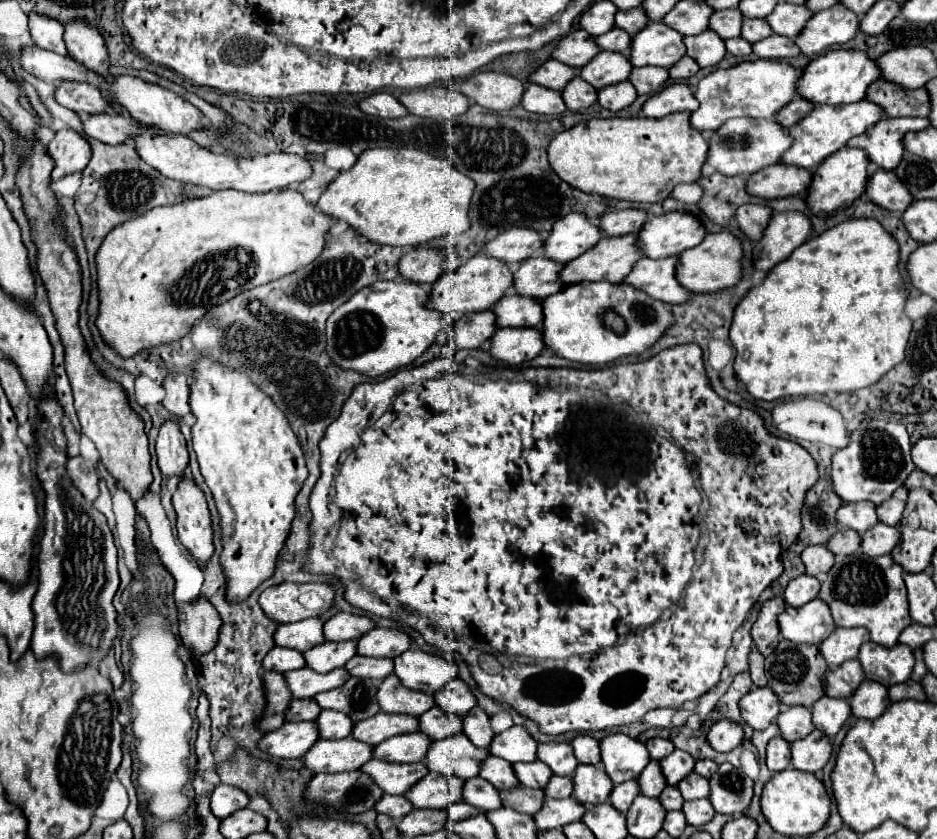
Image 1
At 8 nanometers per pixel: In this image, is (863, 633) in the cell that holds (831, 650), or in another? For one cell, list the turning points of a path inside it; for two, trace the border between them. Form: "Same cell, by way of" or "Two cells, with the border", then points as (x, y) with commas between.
Same cell, by way of (857, 636)

